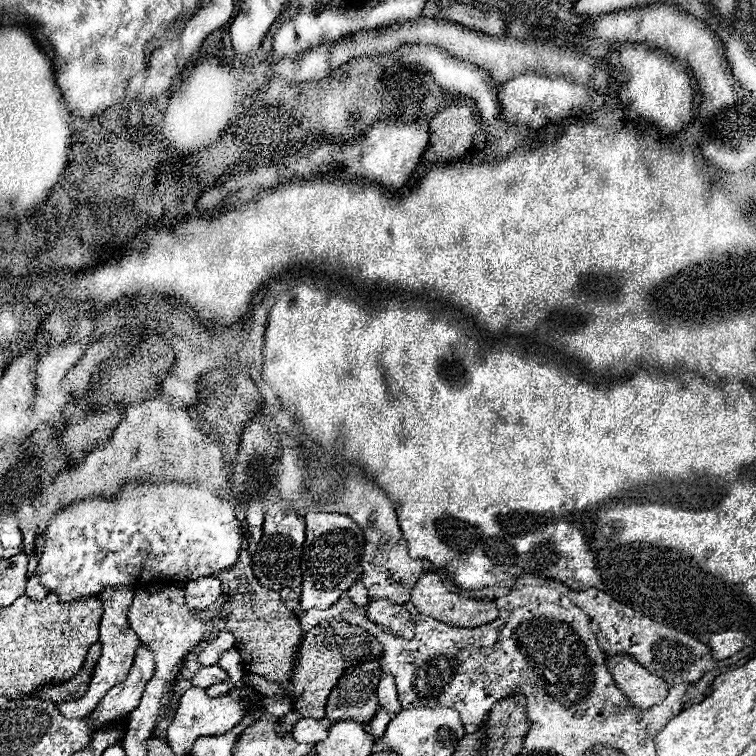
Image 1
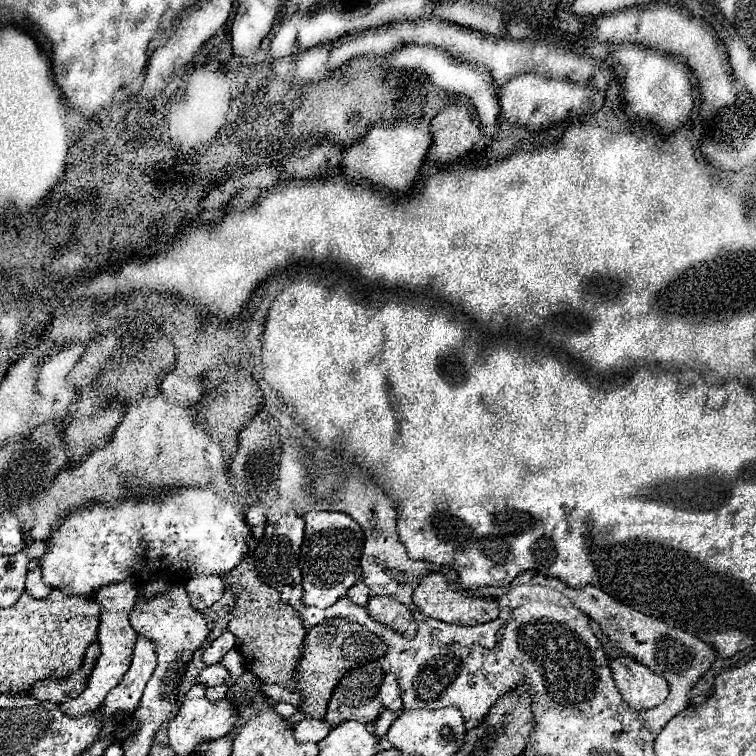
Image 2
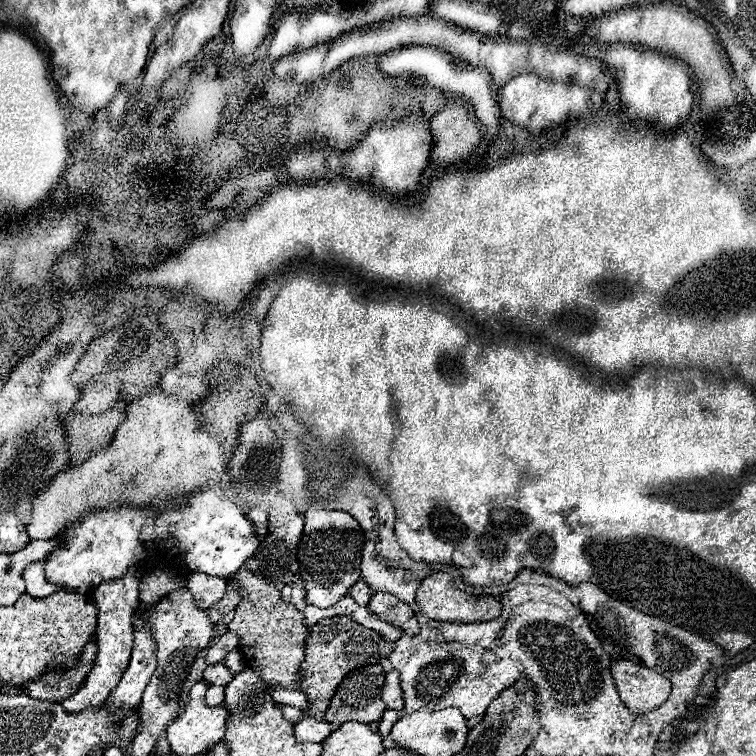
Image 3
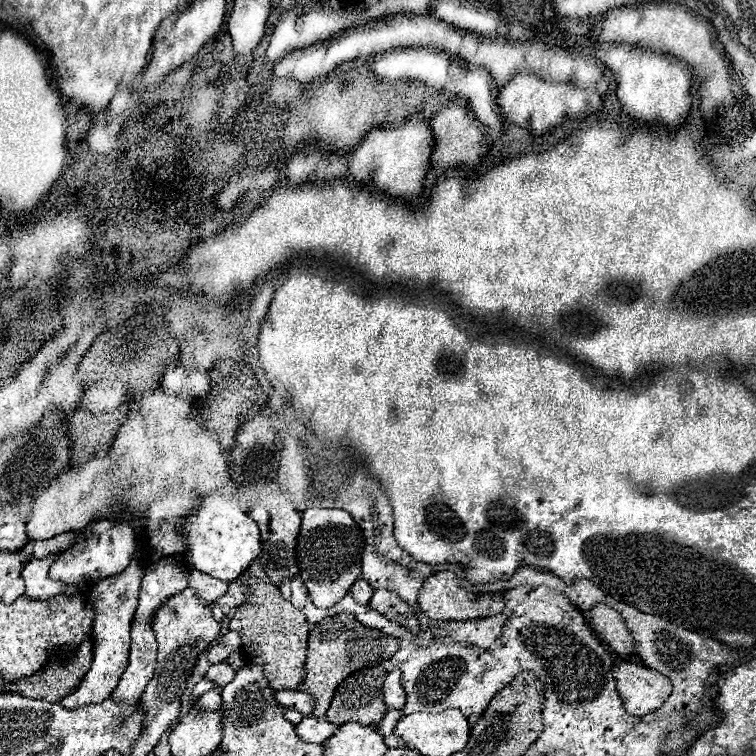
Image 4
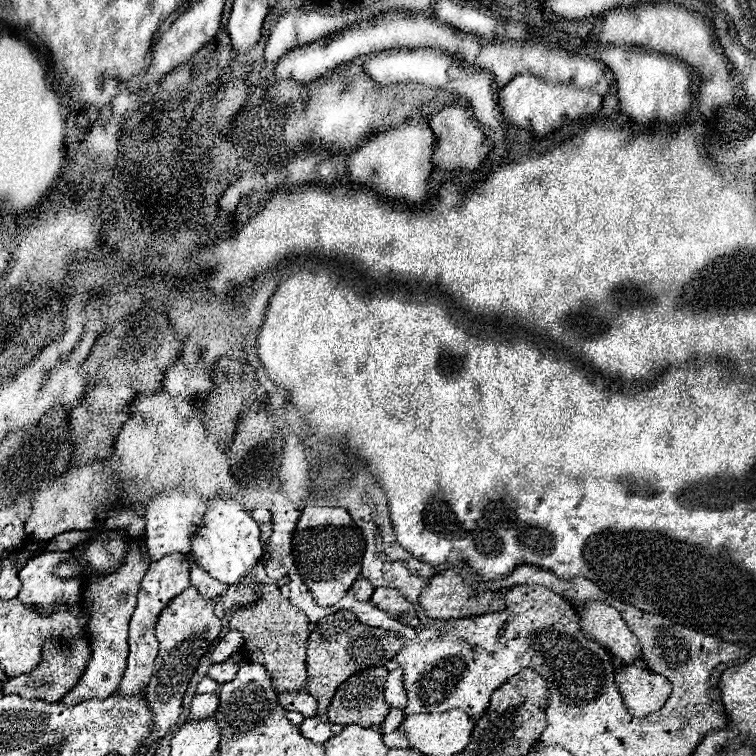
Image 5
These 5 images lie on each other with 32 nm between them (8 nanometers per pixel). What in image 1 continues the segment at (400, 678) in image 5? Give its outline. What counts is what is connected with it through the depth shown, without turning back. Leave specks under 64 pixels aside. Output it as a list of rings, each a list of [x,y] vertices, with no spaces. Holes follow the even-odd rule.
[[[392,674],[382,676],[382,680],[378,684],[378,700],[380,700],[380,706],[384,706],[388,712],[400,712],[402,710]]]

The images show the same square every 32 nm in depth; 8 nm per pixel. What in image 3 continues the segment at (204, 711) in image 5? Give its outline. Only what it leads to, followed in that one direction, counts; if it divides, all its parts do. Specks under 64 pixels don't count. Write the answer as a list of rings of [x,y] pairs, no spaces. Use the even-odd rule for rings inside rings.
[[[210,686],[208,692],[204,694],[204,702],[210,706],[210,708],[216,708],[220,706],[224,700],[222,700],[222,692],[224,692],[224,686]]]

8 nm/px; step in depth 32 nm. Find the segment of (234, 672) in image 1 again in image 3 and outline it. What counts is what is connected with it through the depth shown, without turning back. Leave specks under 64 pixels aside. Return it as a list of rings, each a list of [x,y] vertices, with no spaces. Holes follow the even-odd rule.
[[[234,650],[234,652],[230,652],[228,656],[226,656],[226,660],[224,660],[224,664],[232,670],[232,672],[242,672],[242,668],[246,666],[246,662],[242,660],[242,654],[238,652],[238,650]]]

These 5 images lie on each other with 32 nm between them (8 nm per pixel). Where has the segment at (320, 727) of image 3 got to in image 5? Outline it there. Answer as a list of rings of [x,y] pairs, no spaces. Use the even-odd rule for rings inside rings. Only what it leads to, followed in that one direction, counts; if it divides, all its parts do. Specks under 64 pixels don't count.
[[[306,718],[306,720],[300,724],[300,728],[302,728],[302,734],[304,734],[310,742],[320,744],[320,746],[326,744],[326,740],[330,740],[330,736],[334,736],[332,724],[326,722],[326,720],[322,720],[322,718]]]

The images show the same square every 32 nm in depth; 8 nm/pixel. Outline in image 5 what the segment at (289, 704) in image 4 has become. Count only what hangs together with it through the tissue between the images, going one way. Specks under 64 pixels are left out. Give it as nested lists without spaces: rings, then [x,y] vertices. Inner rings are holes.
[[[280,694],[280,704],[286,710],[298,710],[304,716],[316,716],[316,700],[310,694]]]

